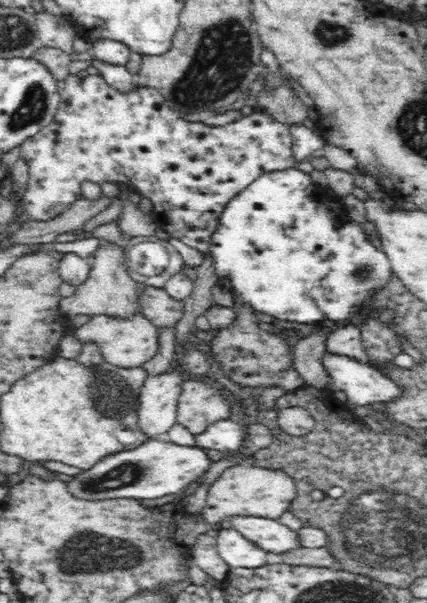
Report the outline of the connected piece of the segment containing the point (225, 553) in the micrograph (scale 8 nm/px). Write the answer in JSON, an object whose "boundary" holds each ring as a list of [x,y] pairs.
{"boundary":[[[232,528],[220,529],[214,537],[217,540],[218,555],[232,569],[258,568],[269,563],[268,552],[250,540],[244,539],[240,532]]]}

